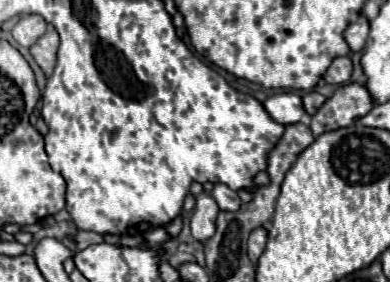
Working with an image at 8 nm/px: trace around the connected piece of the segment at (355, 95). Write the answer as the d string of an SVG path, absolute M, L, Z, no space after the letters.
M366 83L342 85L334 91L330 99L326 99L326 103L312 117L310 129L314 137L318 137L326 131L348 127L354 123L356 117L366 115L374 107L372 103L374 101L372 101L372 95L368 93Z

